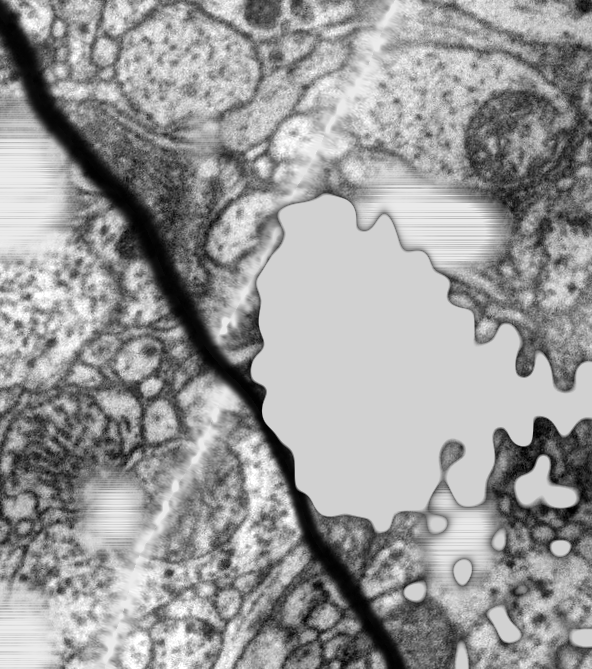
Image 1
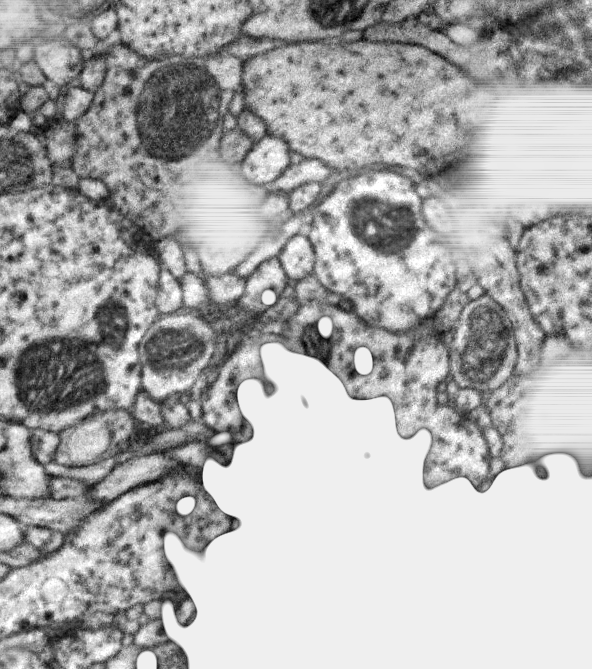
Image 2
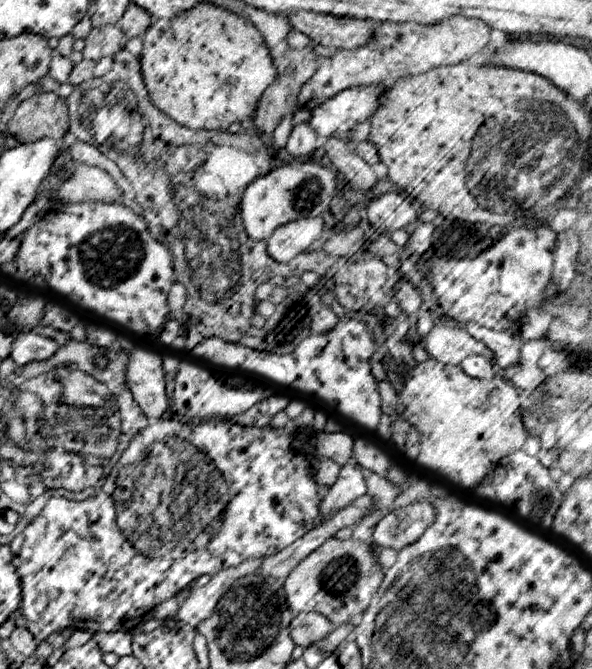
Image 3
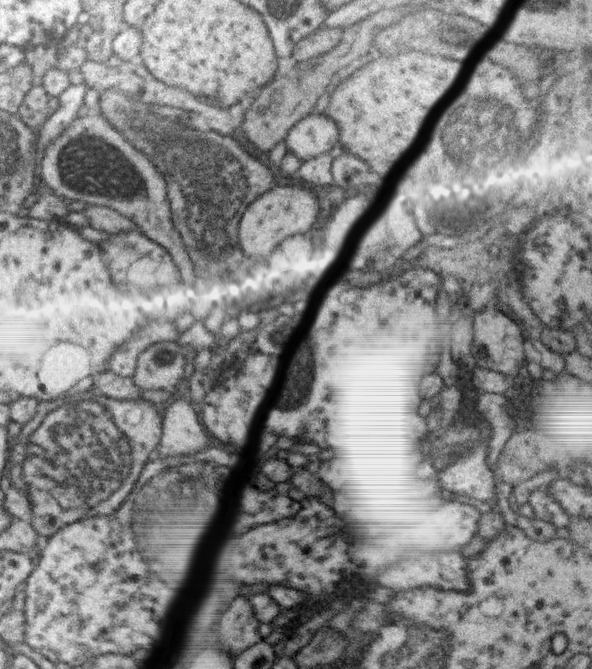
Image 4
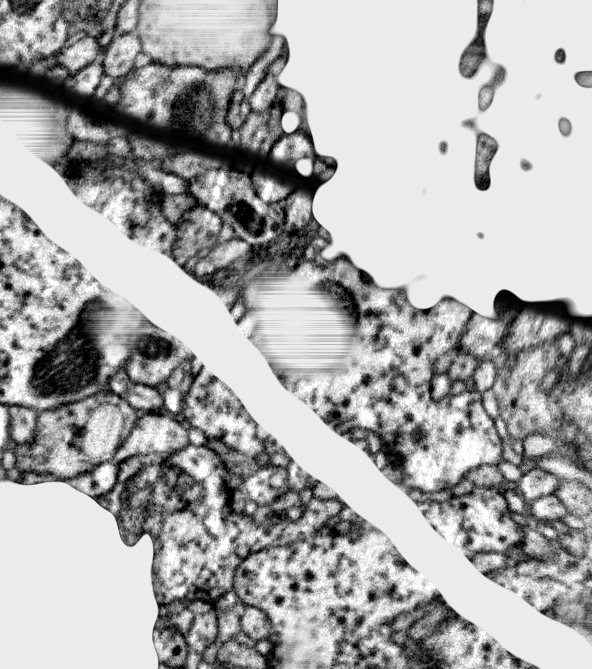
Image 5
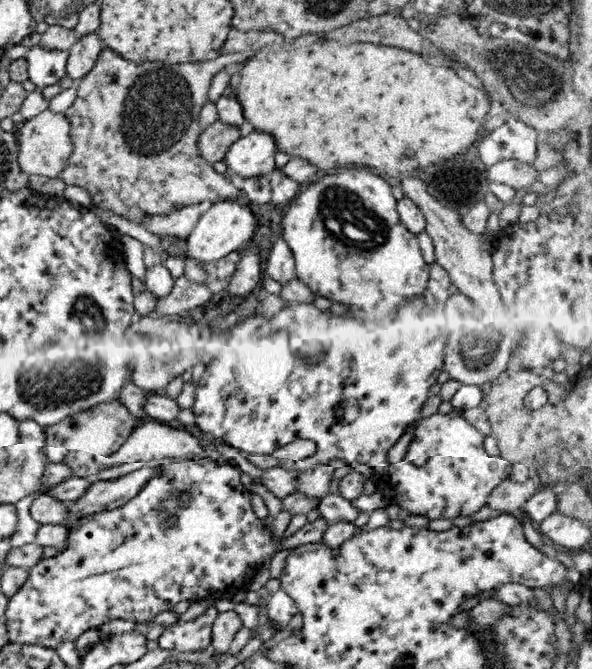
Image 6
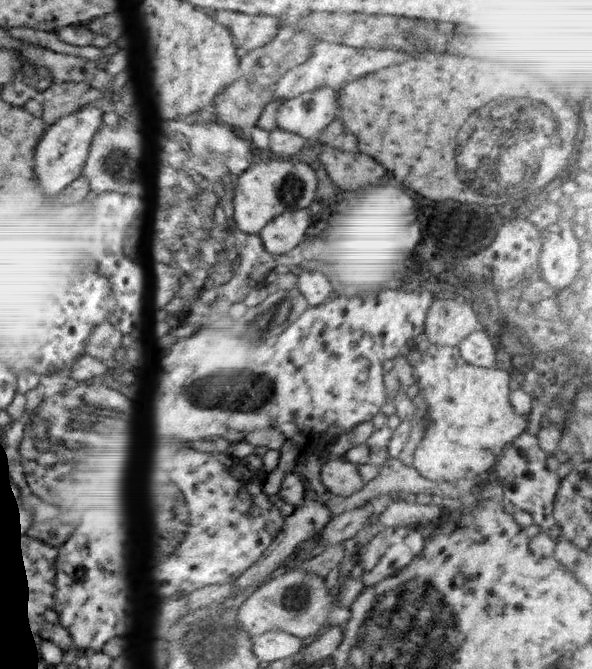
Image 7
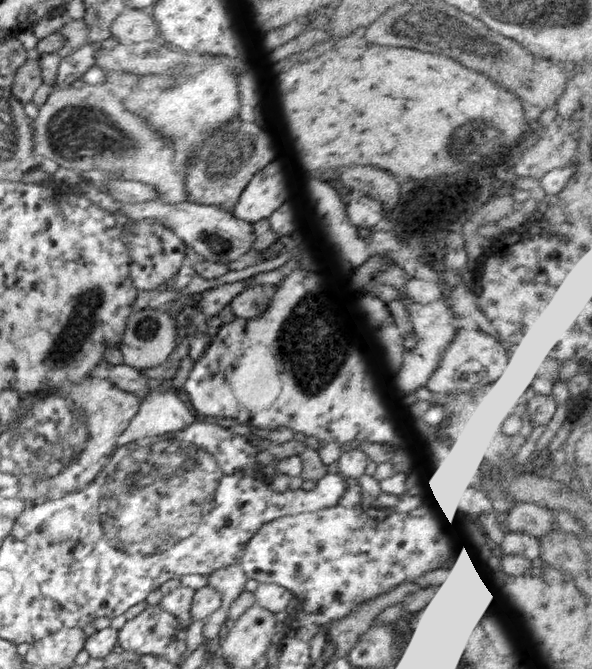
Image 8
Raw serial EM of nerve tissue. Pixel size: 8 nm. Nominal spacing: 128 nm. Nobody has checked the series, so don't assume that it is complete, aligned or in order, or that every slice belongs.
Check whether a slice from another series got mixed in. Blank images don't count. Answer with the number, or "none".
none

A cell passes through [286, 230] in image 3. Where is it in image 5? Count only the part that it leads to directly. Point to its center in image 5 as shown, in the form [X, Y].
[297, 210]

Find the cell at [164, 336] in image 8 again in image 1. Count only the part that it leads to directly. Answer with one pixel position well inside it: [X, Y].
[139, 357]

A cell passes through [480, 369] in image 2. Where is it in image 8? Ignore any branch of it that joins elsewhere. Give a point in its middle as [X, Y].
[430, 320]

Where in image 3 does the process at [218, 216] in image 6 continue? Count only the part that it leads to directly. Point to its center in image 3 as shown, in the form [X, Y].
[300, 190]

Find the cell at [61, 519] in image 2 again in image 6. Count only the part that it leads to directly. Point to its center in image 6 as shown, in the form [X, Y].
[46, 510]

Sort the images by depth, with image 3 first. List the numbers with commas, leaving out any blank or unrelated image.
3, 7, 1, 4, 8, 5, 6, 2

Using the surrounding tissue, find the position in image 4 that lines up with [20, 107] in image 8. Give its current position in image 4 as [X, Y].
[29, 132]

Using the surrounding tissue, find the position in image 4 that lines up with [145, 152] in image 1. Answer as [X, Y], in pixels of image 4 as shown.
[180, 136]

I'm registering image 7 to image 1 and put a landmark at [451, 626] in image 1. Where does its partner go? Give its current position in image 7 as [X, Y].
[450, 629]

